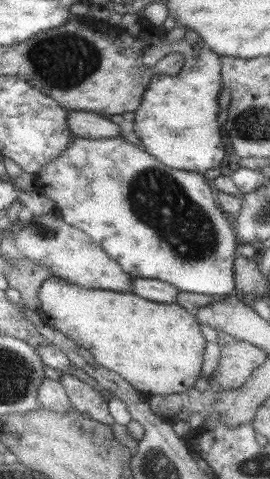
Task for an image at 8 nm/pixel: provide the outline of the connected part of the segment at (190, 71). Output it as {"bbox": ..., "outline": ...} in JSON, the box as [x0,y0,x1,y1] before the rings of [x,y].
{"bbox":[134,20,226,173],"outline":[[[143,20],[142,31],[137,40],[143,45],[143,60],[153,67],[169,53],[181,53],[185,64],[177,75],[157,74],[153,76],[143,103],[135,111],[134,131],[142,141],[143,148],[172,169],[204,173],[207,169],[220,167],[226,150],[222,142],[224,130],[218,124],[218,93],[222,91],[220,55],[208,46],[190,44],[183,38],[168,42],[168,31],[163,26]]]}

